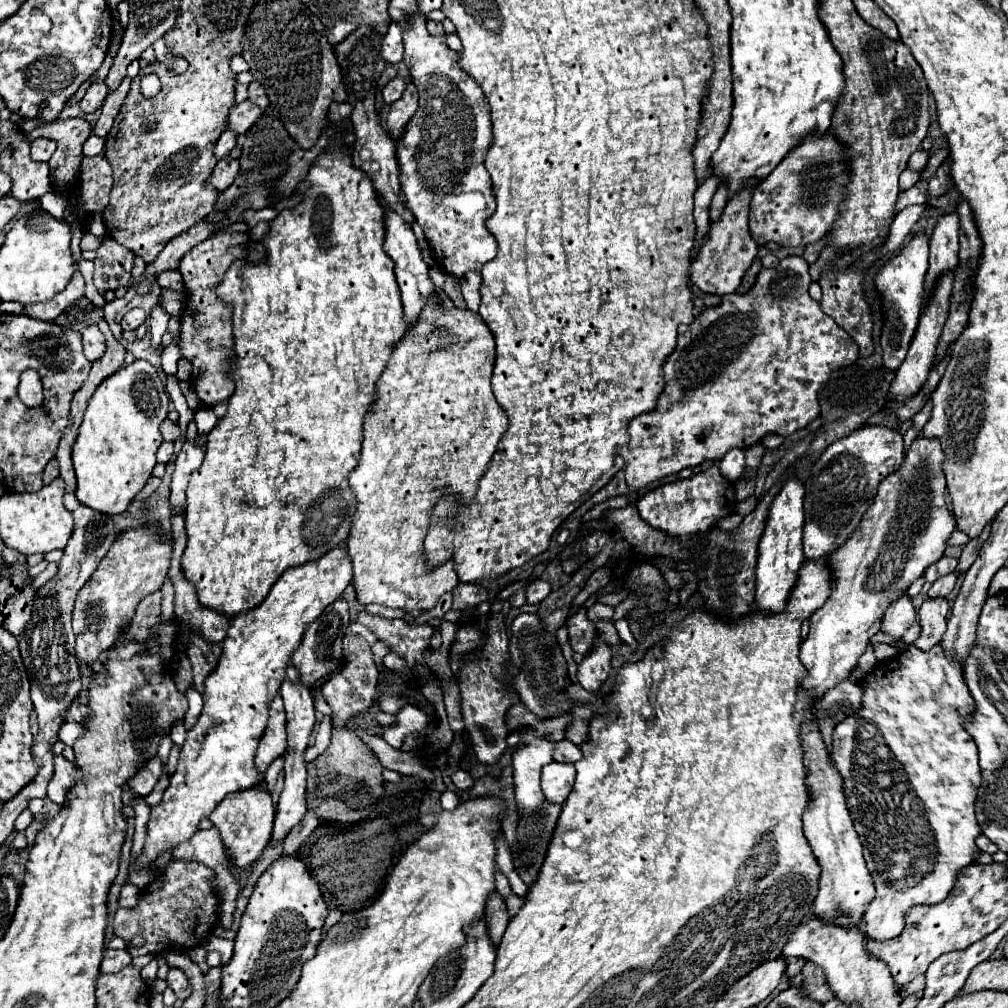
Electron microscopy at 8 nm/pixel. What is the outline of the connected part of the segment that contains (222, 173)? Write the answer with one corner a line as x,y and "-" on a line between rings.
224,157
224,159
220,159
220,161
216,163
210,183
212,183
218,191
224,191
224,189
228,189
228,187
232,185
232,181
238,177
238,173
240,173
238,159

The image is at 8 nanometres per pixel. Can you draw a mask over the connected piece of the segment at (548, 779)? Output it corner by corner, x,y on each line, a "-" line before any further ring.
552,761
552,763
544,765
544,769
542,769
544,797
550,803
560,803
562,805
566,801
568,793
572,791
574,777
576,777
574,765
558,763
558,761

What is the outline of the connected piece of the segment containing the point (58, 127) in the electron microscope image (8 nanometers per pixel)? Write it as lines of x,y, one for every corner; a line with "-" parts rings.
56,119
48,125
42,125
28,133
28,139
48,137
58,143
50,163
50,177
56,187
70,185
78,177
78,167
82,161
82,145
90,137
92,125
86,119

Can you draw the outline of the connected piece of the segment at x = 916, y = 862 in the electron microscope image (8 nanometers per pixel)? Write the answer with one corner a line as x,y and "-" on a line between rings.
940,643
934,645
930,651
920,651
916,647
904,649
892,661
878,663
874,667
874,671
862,679
860,685
862,685
862,707
856,713
842,719
834,727
834,741
832,741
834,747
832,747
830,759
832,759
832,767
842,775
842,789
846,795
846,805
848,805
850,817
854,821
854,829
860,837
862,847
864,847
864,859
868,863
868,869
870,869
874,885
876,885
876,897
874,897
872,905
868,907
868,913
864,913
866,935
870,939
884,941
884,939
896,937
904,929
904,913
912,905
918,905
918,903
934,905
938,901
944,901
944,897
950,893
950,889
956,881
956,873
960,873
960,869
964,869
964,865
974,863
974,857
980,853
980,849
974,843
974,839
980,835
980,825
976,823
976,817
972,811
972,799
976,799
978,785
982,785
982,781
980,781
980,767
978,767
978,757
976,757
976,743
960,727
960,717
966,717
968,713
972,713
974,701
968,693
968,687
964,685
960,661
956,661
956,657
948,657

